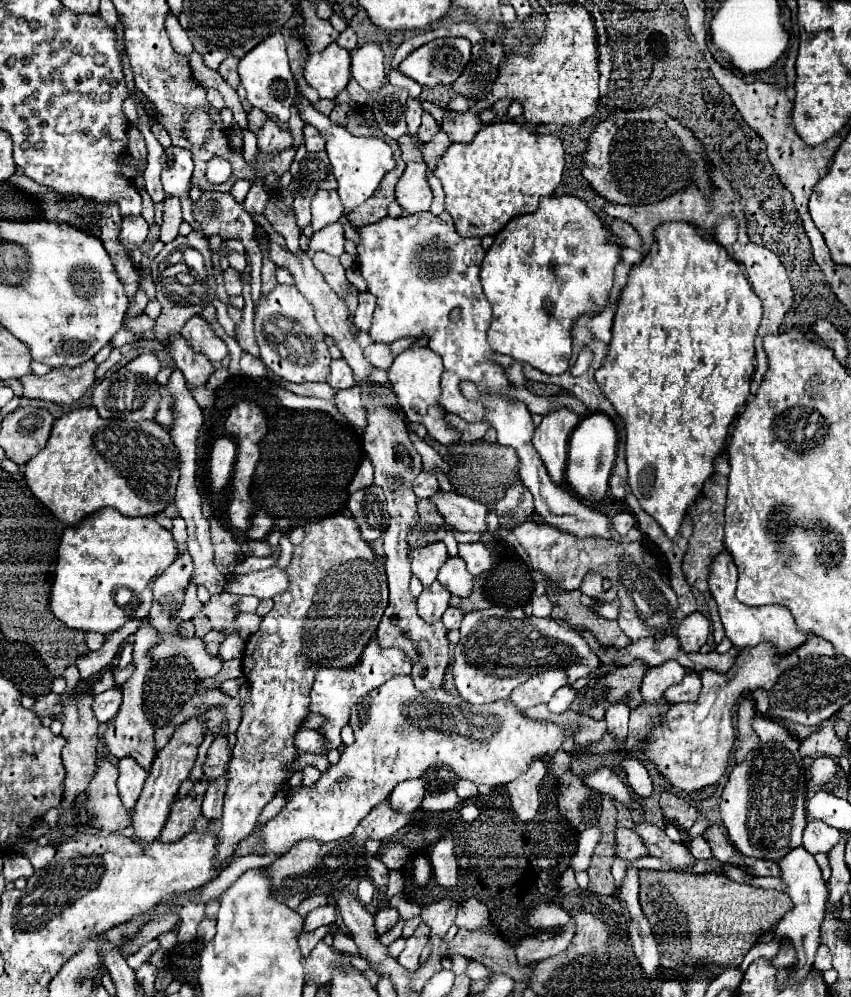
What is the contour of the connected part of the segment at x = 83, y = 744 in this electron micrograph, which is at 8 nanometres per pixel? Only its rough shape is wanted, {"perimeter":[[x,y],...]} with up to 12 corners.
{"perimeter":[[76,666],[62,674],[64,800],[70,806],[96,770],[94,698],[78,692]]}

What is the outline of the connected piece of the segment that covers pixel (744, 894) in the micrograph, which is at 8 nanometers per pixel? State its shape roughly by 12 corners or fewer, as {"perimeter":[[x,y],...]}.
{"perimeter":[[640,870],[660,964],[740,966],[792,910],[726,874]]}

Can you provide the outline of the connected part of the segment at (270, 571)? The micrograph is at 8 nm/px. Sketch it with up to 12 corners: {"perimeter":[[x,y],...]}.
{"perimeter":[[272,566],[226,578],[232,594],[260,600],[288,590],[288,568]]}

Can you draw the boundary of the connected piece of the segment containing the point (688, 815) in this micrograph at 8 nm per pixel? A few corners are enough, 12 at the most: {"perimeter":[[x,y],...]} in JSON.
{"perimeter":[[662,792],[664,818],[688,832],[698,816],[688,800]]}

